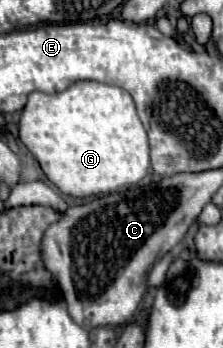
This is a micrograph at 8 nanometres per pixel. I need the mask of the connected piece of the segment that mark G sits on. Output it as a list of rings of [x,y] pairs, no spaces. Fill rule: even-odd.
[[[77,81],[69,89],[51,95],[41,91],[31,93],[19,119],[19,139],[39,161],[47,179],[55,183],[61,193],[79,199],[107,195],[119,187],[139,183],[149,169],[147,133],[137,117],[133,97],[121,87],[99,81]]]

